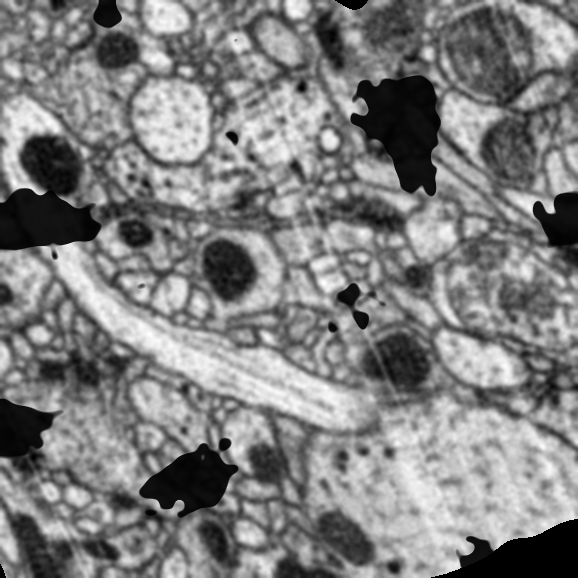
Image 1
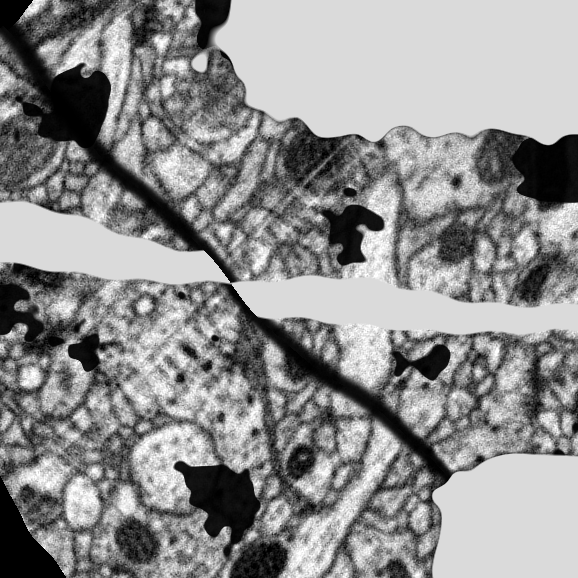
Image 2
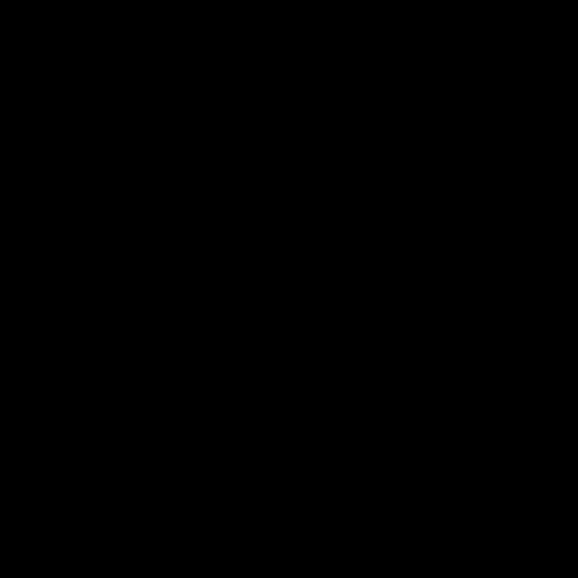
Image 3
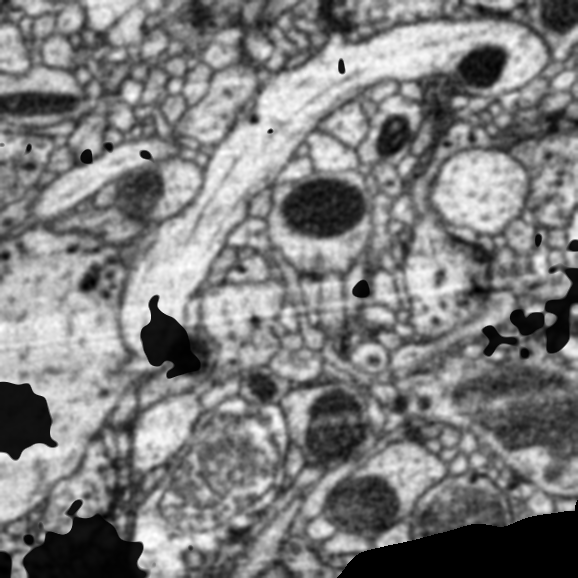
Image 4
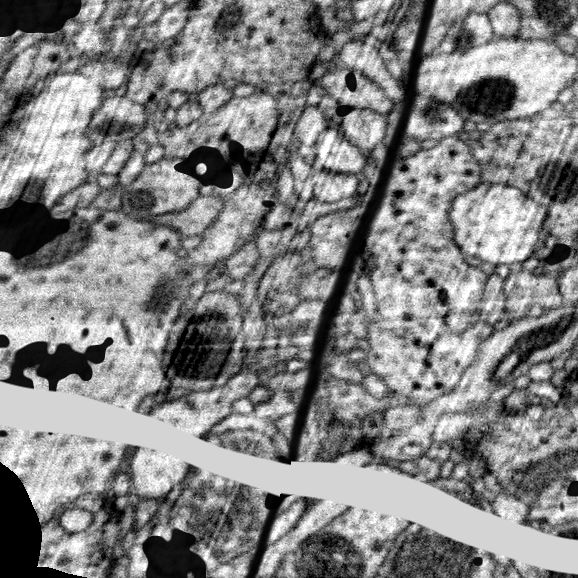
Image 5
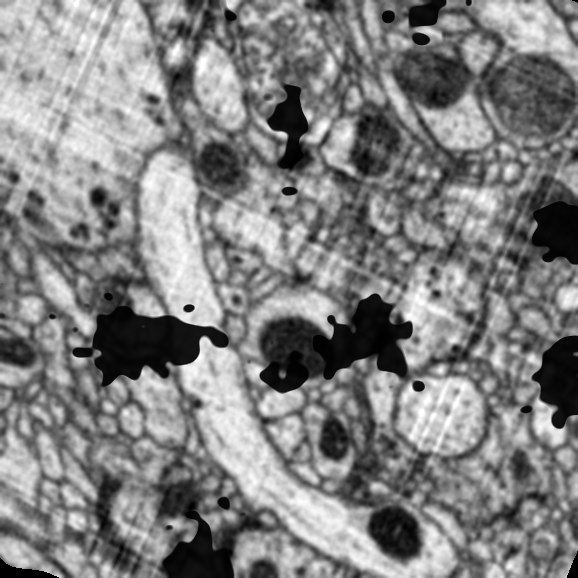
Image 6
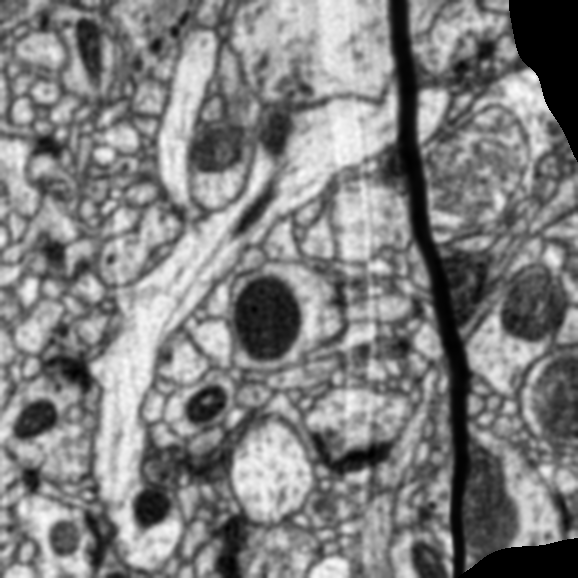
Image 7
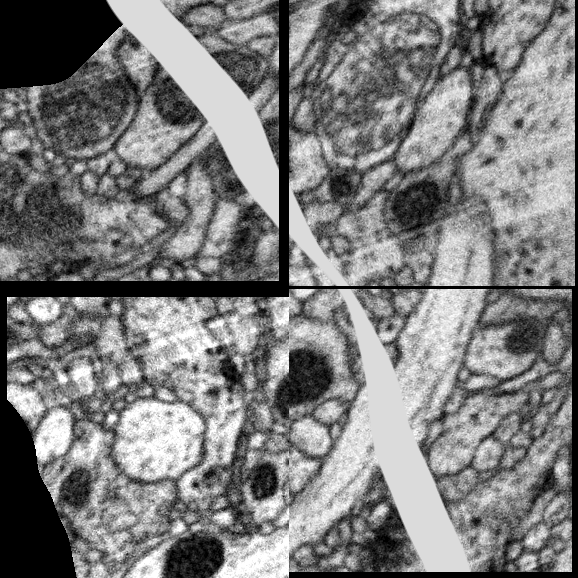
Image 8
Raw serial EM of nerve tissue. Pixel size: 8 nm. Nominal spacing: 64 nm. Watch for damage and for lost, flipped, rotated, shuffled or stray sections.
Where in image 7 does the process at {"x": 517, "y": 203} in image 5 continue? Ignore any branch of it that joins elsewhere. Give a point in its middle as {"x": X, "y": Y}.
{"x": 272, "y": 477}

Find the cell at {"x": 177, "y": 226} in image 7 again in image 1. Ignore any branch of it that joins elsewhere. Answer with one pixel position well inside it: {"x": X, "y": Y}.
{"x": 153, "y": 401}

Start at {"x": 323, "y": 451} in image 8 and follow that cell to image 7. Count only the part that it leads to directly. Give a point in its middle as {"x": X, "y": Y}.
{"x": 213, "y": 337}

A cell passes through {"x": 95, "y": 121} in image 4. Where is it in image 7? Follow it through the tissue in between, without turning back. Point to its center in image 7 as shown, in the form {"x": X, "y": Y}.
{"x": 149, "y": 101}

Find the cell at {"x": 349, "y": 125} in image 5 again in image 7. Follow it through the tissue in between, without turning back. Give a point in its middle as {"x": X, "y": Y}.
{"x": 181, "y": 362}

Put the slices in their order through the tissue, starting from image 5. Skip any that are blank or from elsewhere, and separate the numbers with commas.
5, 2, 1, 8, 6, 4, 7

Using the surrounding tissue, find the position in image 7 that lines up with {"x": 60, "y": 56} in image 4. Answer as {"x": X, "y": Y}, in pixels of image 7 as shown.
{"x": 52, "y": 95}

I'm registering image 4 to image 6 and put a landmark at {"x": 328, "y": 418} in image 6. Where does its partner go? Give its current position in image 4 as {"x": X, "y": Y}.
{"x": 381, "y": 150}

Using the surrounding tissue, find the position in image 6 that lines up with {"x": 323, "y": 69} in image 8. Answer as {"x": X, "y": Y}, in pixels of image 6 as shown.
{"x": 346, "y": 57}

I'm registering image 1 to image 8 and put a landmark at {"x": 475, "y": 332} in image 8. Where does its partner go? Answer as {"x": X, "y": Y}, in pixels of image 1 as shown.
{"x": 273, "y": 415}

